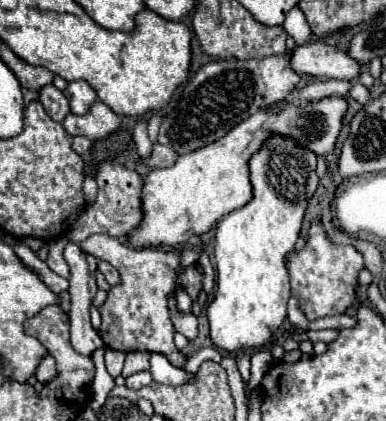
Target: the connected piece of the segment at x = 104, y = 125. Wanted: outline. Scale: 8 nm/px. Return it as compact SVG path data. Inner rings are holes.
M99 100L93 102L87 114L81 116L67 114L67 118L63 120L63 128L67 130L69 136L85 136L89 140L105 138L107 134L115 132L117 126L119 126L119 116Z

